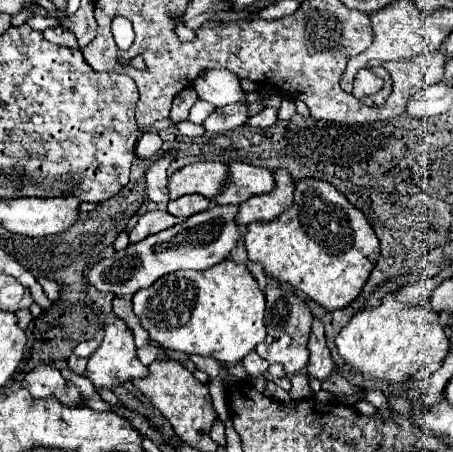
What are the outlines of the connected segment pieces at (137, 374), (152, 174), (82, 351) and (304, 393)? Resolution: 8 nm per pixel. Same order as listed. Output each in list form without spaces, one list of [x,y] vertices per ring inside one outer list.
[[[118,318],[108,322],[104,326],[104,342],[102,346],[90,356],[84,378],[88,378],[94,384],[94,390],[114,390],[116,386],[122,386],[124,382],[130,382],[134,378],[144,378],[148,376],[148,368],[138,360],[136,356],[136,346],[132,340],[132,330]]]
[[[160,156],[146,172],[146,194],[148,198],[152,198],[154,202],[162,204],[162,202],[168,202],[168,166],[170,166],[170,156]]]
[[[102,338],[84,340],[82,344],[78,344],[78,348],[74,348],[74,354],[78,354],[78,356],[90,356],[100,346],[100,342],[102,342]]]
[[[298,372],[290,380],[292,380],[292,390],[290,390],[292,400],[302,400],[302,398],[310,398],[312,396],[312,390],[308,386],[308,376],[306,374]]]

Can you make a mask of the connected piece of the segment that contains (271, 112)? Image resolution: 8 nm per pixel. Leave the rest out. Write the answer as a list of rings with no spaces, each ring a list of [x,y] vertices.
[[[266,107],[256,116],[251,117],[247,124],[255,128],[267,128],[277,121],[278,110],[273,107]]]

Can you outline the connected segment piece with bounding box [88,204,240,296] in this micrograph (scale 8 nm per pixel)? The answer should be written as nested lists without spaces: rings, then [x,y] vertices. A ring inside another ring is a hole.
[[[212,204],[202,214],[194,214],[184,222],[152,234],[136,244],[128,244],[124,250],[114,252],[110,258],[102,258],[90,268],[88,282],[104,294],[132,296],[142,288],[150,288],[164,274],[176,270],[206,270],[226,260],[230,250],[238,244],[240,232],[234,220],[236,212],[238,206]]]

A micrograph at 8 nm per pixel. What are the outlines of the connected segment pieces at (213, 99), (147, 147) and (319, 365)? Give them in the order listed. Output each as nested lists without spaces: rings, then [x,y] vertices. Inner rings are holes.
[[[226,70],[202,72],[194,80],[194,90],[202,100],[214,104],[216,108],[236,104],[236,102],[246,104],[246,96],[244,96],[244,90],[240,88],[238,76],[234,76],[232,72],[226,72]]]
[[[144,134],[138,144],[136,144],[136,154],[140,158],[150,158],[152,154],[156,154],[162,148],[162,140],[158,134]]]
[[[314,318],[312,324],[312,334],[310,334],[310,342],[308,342],[308,376],[318,378],[318,380],[326,380],[330,376],[330,372],[334,370],[334,360],[330,356],[330,350],[326,346],[326,338],[324,338],[324,326],[318,318]]]

